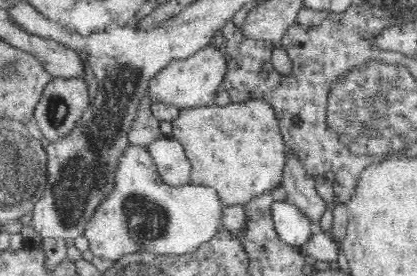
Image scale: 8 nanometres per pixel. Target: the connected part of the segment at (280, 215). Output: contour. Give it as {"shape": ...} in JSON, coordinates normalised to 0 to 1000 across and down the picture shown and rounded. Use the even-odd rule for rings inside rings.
{"shape":[[[655,721],[647,739],[647,797],[664,859],[700,891],[727,888],[755,833],[717,750],[683,721]]]}

